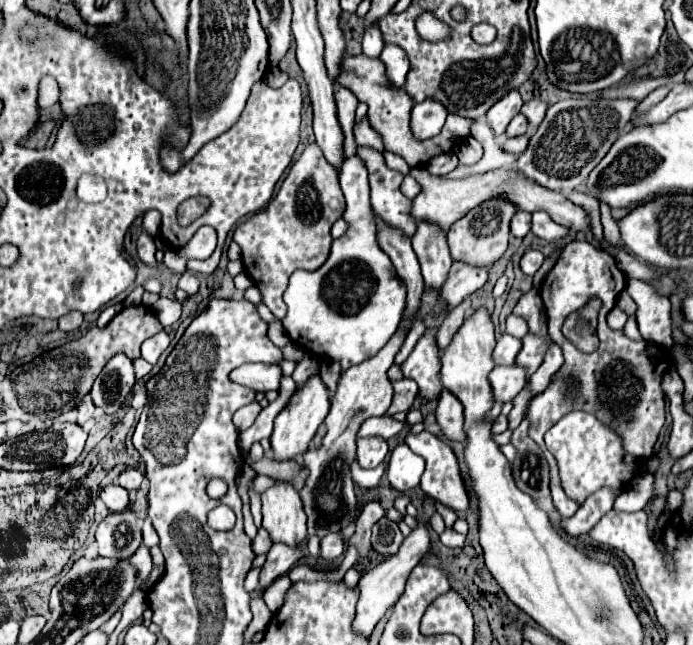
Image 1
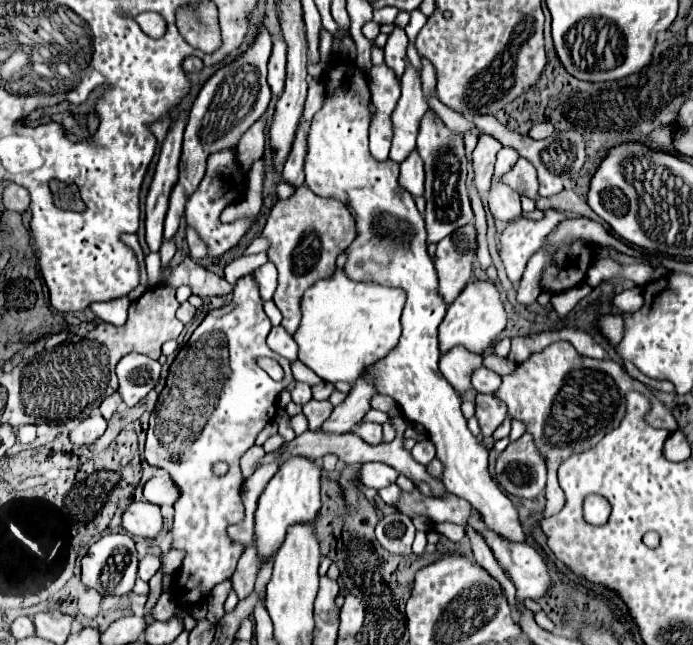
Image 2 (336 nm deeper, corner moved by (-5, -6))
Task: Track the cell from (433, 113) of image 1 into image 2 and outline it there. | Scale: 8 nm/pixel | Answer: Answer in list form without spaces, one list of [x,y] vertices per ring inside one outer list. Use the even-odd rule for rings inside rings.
[[[416,148],[400,164],[400,180],[398,182],[412,196],[422,196],[422,192],[424,192],[424,162],[422,162]]]

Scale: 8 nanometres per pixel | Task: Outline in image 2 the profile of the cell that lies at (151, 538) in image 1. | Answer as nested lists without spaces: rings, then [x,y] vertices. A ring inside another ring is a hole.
[[[148,554],[148,556],[144,556],[142,560],[140,560],[140,570],[138,570],[138,576],[142,578],[142,580],[150,580],[156,572],[158,572],[158,568],[160,568],[160,558],[158,556],[154,556],[154,554]]]

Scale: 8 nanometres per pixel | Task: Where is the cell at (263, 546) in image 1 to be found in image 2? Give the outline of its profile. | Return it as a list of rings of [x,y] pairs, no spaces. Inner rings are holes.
[[[248,546],[246,552],[242,554],[240,562],[238,562],[238,568],[232,576],[232,584],[234,584],[234,592],[238,594],[238,598],[246,598],[252,590],[254,590],[254,582],[256,582],[256,576],[258,576],[258,570],[260,570],[260,556],[258,556],[258,550],[256,546]]]

